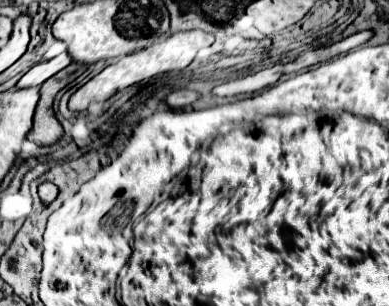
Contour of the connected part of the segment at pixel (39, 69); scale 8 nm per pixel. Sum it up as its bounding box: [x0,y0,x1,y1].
[17,53,71,87]

